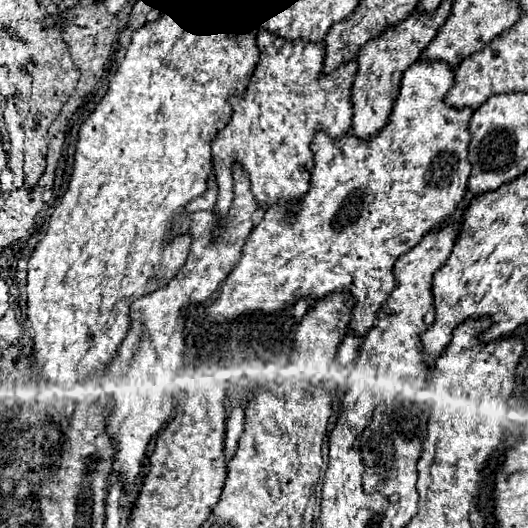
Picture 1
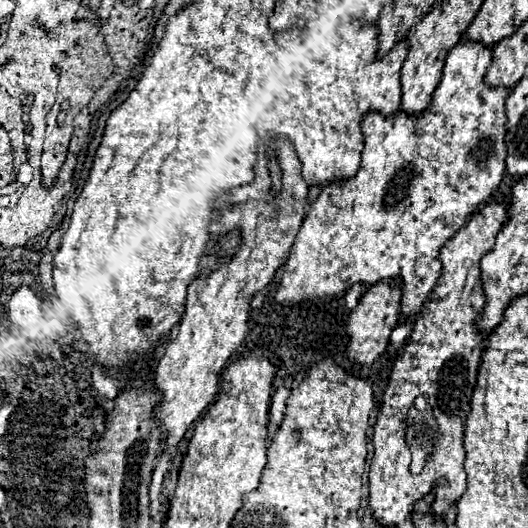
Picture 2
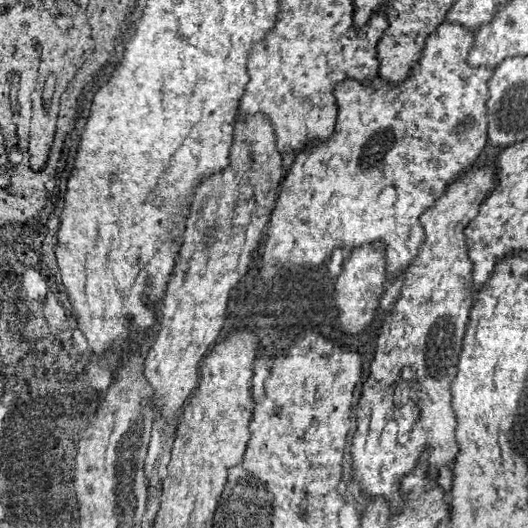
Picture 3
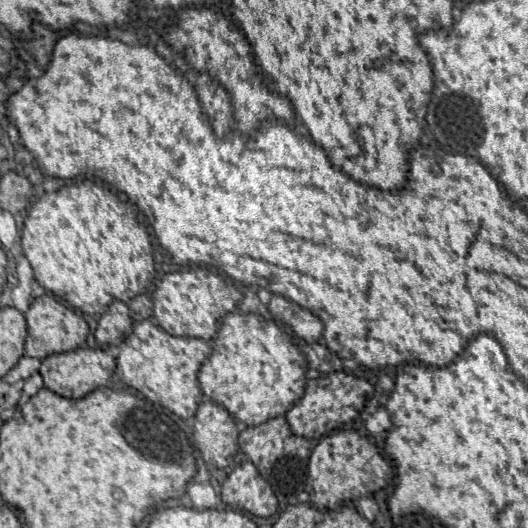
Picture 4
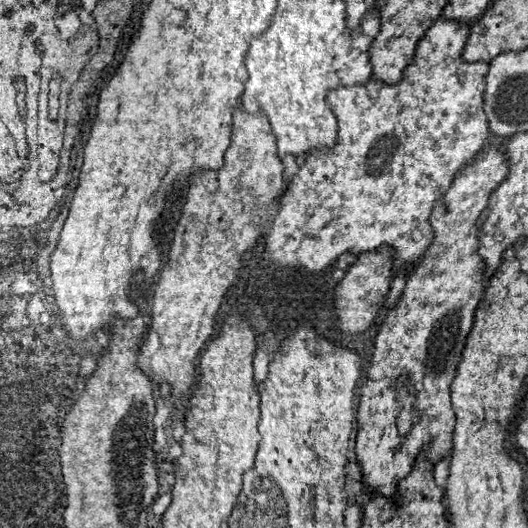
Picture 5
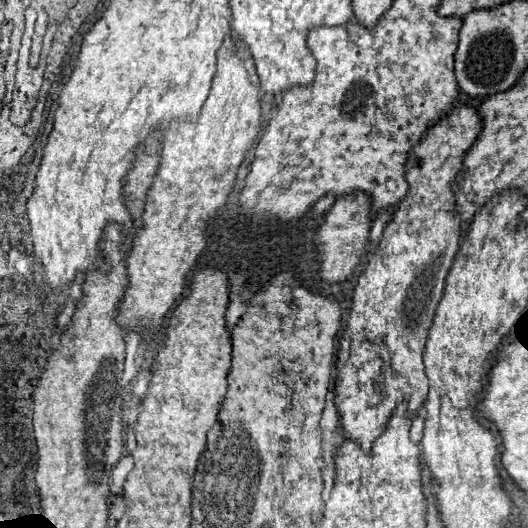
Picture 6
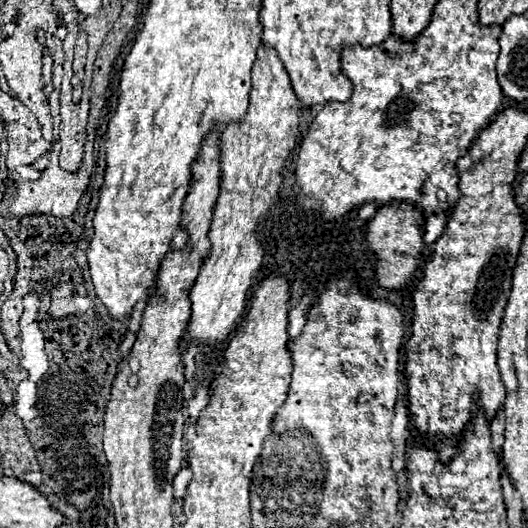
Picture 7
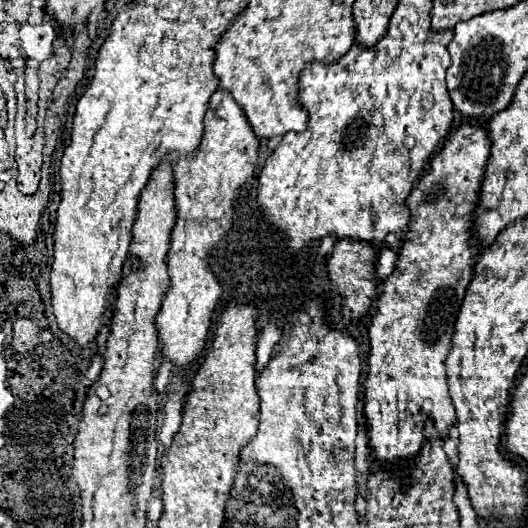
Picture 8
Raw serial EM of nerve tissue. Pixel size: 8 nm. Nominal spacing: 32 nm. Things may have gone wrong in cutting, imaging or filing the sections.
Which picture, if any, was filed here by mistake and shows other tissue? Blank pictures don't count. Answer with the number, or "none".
4

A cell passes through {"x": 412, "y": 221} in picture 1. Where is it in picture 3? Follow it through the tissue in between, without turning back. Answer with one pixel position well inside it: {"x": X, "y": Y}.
{"x": 398, "y": 143}

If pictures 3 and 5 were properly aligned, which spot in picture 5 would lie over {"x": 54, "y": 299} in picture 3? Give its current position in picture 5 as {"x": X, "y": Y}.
{"x": 38, "y": 297}

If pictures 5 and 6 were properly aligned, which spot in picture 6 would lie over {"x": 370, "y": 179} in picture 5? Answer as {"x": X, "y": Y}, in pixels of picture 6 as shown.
{"x": 343, "y": 124}

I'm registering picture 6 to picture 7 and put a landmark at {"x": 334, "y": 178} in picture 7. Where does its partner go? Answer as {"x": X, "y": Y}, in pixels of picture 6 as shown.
{"x": 297, "y": 167}

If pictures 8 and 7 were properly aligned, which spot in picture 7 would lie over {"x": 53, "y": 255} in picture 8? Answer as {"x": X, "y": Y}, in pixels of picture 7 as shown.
{"x": 95, "y": 231}

